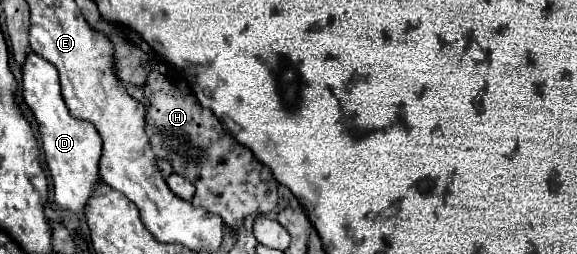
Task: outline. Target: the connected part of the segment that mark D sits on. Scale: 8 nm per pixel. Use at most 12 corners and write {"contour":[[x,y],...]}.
{"contour":[[30,51],[22,99],[34,111],[54,201],[82,213],[102,139],[74,119],[56,67]]}

